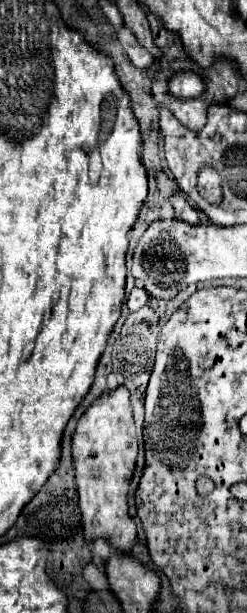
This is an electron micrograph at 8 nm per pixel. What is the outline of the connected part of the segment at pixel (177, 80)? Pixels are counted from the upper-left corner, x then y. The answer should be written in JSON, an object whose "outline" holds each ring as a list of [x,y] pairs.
{"outline":[[[177,72],[167,84],[167,94],[173,98],[199,98],[205,92],[205,82],[195,72]]]}

